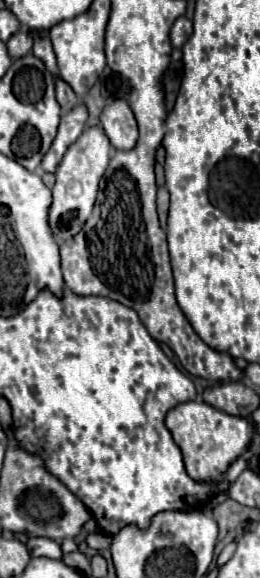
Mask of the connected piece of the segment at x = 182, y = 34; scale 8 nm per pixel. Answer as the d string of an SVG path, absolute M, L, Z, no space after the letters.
M179 16L171 28L171 44L175 48L181 48L191 34L193 34L193 22L187 20L185 16Z

